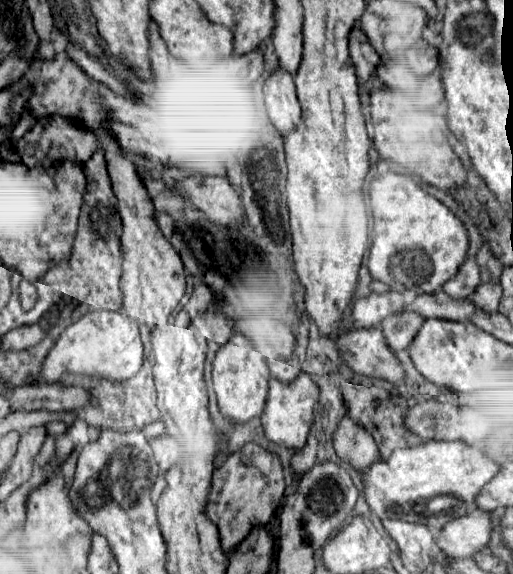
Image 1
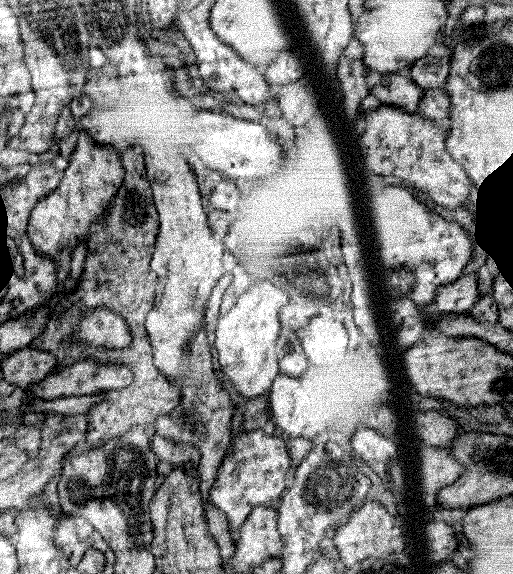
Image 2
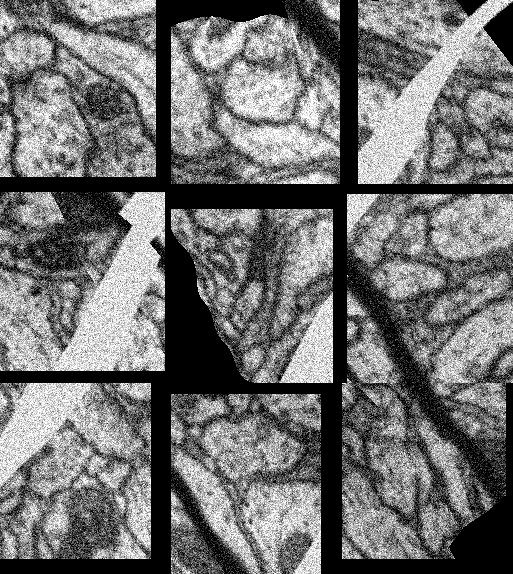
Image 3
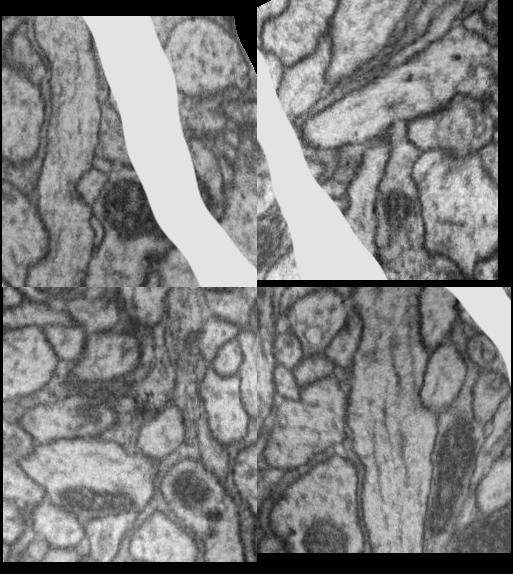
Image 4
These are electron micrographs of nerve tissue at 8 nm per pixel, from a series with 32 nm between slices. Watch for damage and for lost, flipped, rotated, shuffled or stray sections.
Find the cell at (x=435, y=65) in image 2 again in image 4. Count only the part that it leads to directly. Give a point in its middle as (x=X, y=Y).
(x=286, y=350)

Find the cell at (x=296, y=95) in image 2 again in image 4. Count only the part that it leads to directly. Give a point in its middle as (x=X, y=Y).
(x=489, y=390)

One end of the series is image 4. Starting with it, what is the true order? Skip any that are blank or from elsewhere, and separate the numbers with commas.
4, 1, 3, 2

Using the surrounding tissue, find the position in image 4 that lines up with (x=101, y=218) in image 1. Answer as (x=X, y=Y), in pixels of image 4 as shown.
(x=398, y=203)

